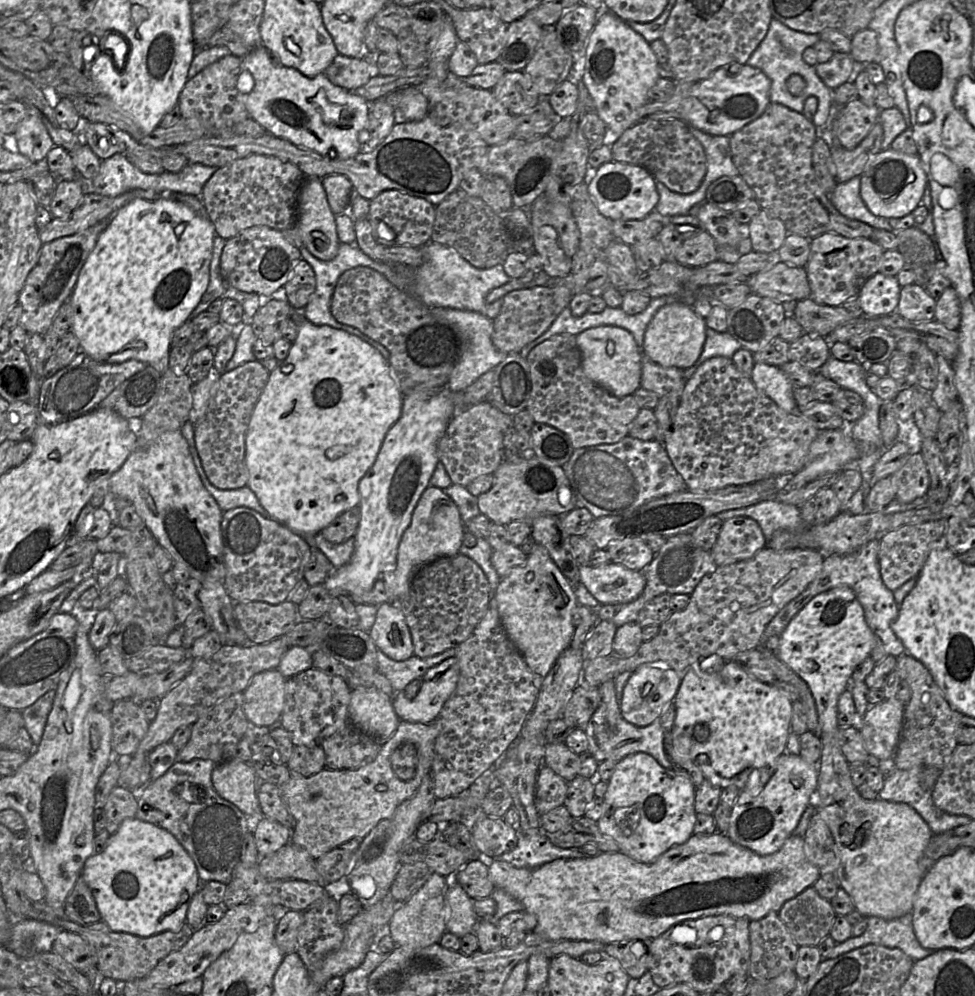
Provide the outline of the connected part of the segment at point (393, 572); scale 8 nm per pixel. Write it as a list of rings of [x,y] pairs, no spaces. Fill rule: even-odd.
[[[428,485],[413,511],[410,525],[402,535],[394,568],[381,574],[392,603],[402,600],[414,576],[424,565],[441,557],[458,554],[464,532],[465,526],[455,502],[444,490]]]

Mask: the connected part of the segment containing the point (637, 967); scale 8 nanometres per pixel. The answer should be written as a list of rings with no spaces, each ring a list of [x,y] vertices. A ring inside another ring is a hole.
[[[638,939],[606,944],[604,952],[616,958],[630,978],[640,978],[650,970],[650,943],[652,939]]]

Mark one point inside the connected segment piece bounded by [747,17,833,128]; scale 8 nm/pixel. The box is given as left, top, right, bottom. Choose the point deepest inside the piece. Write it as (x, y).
(779, 55)

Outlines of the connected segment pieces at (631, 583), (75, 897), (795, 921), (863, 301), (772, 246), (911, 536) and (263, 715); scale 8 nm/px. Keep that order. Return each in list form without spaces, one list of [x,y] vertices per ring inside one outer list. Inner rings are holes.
[[[609,562],[599,566],[579,566],[580,583],[601,604],[623,604],[643,592],[646,579],[642,571]]]
[[[80,876],[65,900],[64,911],[76,922],[93,924],[101,921],[93,893]]]
[[[814,886],[788,900],[778,912],[799,946],[818,946],[834,925],[837,914]]]
[[[881,272],[871,276],[857,295],[863,315],[881,317],[896,312],[901,288],[896,276]]]
[[[761,209],[747,224],[752,250],[777,251],[789,234],[782,220]]]
[[[947,519],[929,520],[908,524],[884,534],[880,539],[878,561],[880,574],[885,586],[894,592],[908,580],[921,572],[929,552],[943,538],[947,529]]]
[[[278,669],[256,674],[244,691],[243,710],[255,725],[270,727],[283,712],[287,679]]]

